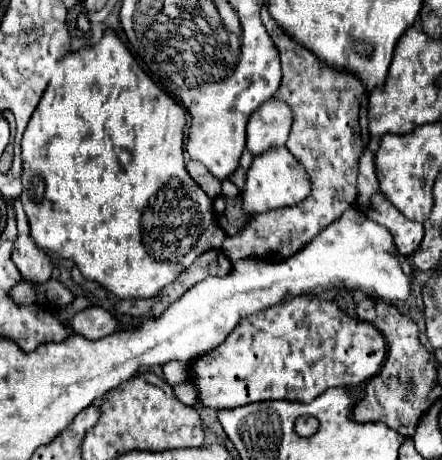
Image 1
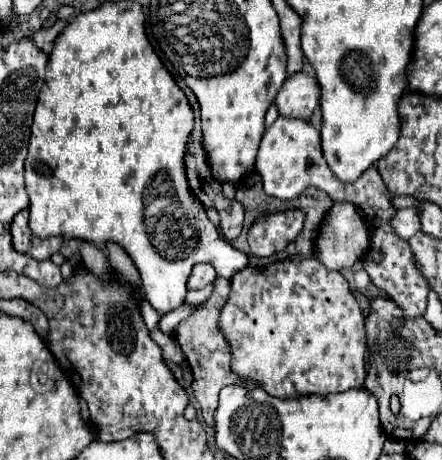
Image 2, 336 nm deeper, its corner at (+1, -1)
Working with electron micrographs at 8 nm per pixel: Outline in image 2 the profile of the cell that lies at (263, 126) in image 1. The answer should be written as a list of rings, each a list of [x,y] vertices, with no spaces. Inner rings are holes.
[[[302,71],[290,75],[276,97],[280,115],[298,119],[310,119],[310,115],[318,107],[318,101],[320,101],[318,81],[314,77],[304,75]]]

